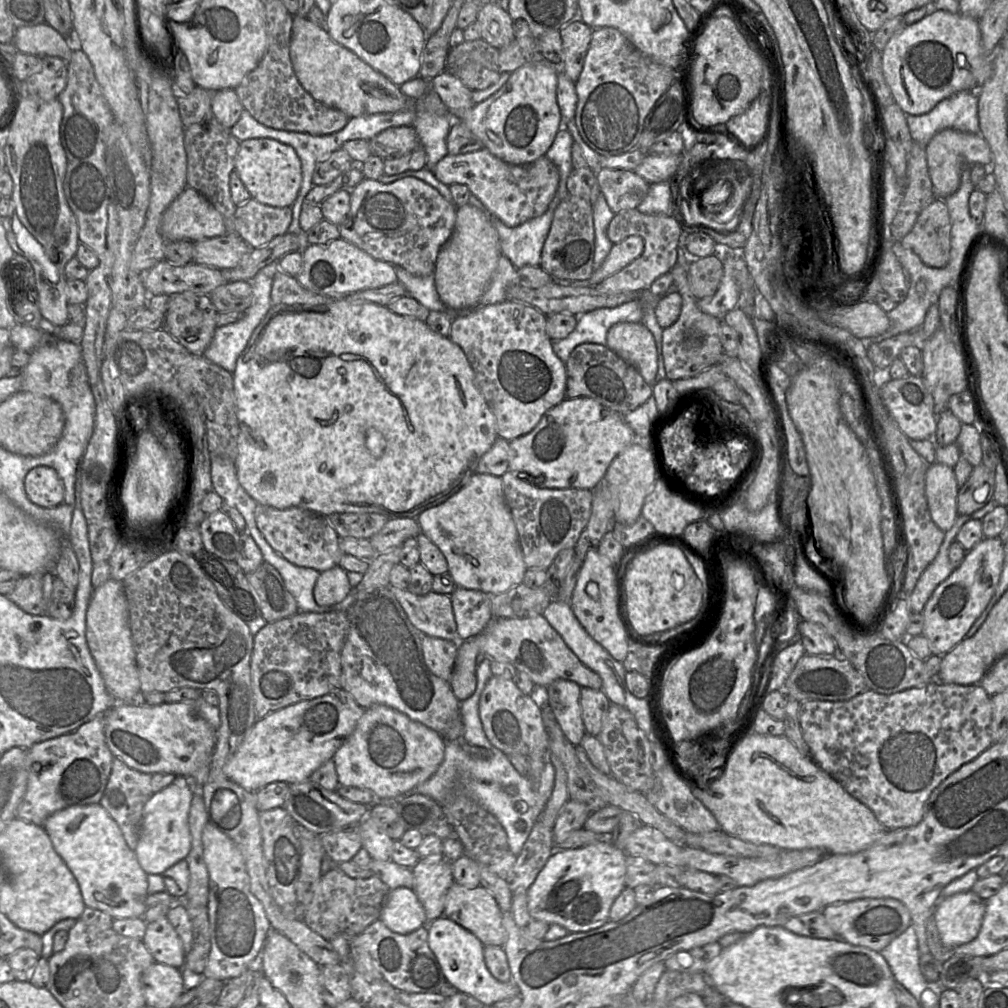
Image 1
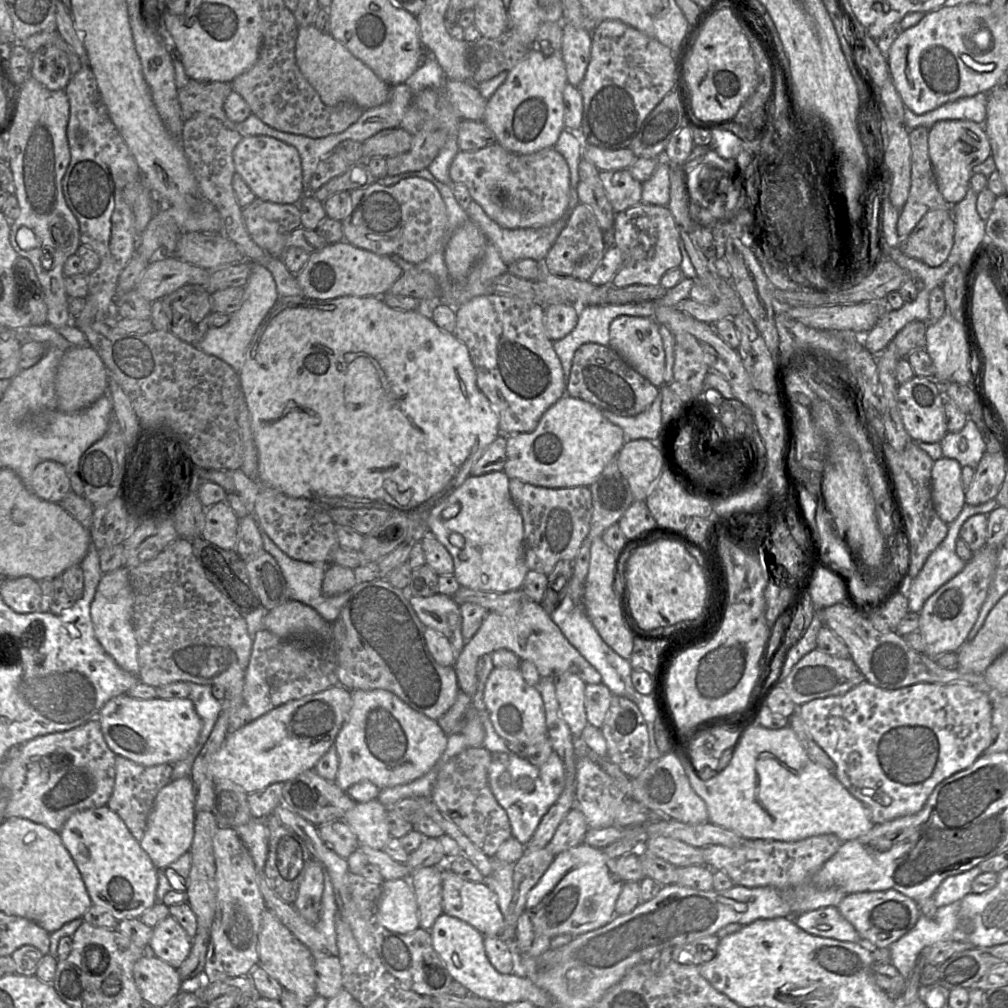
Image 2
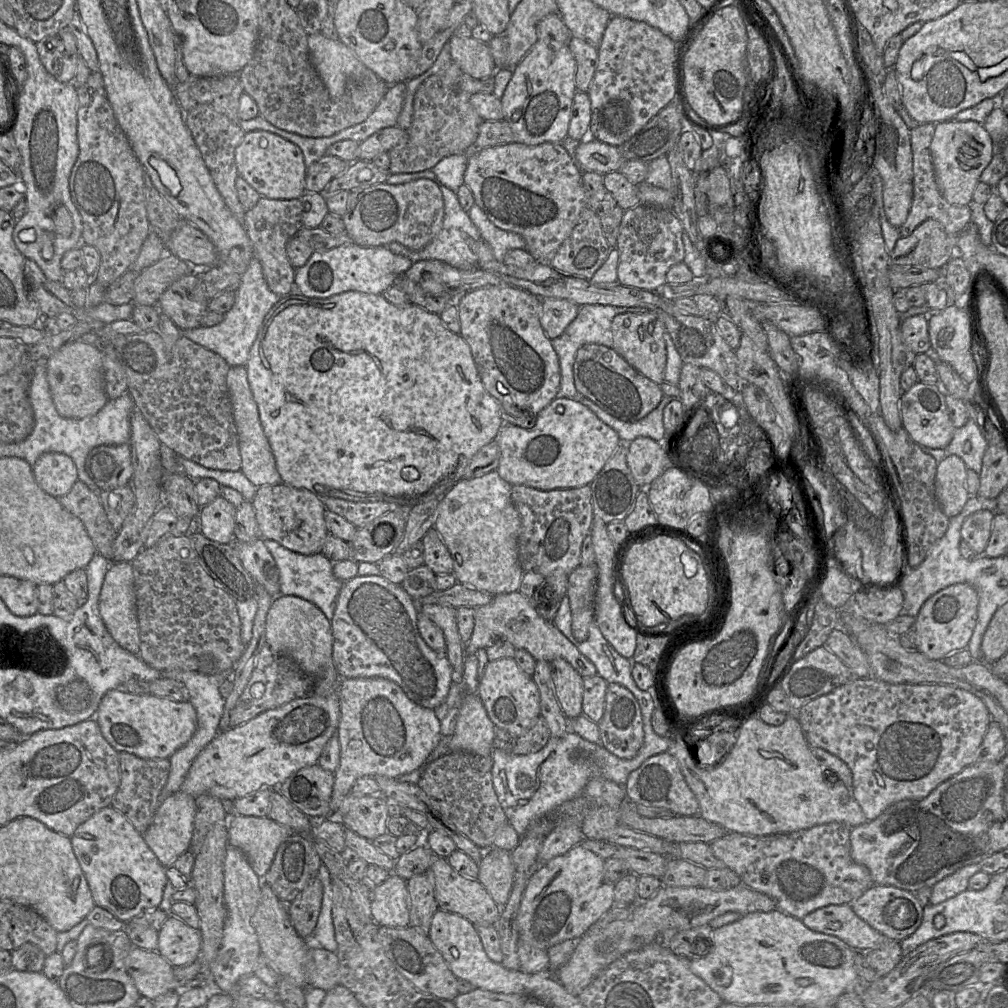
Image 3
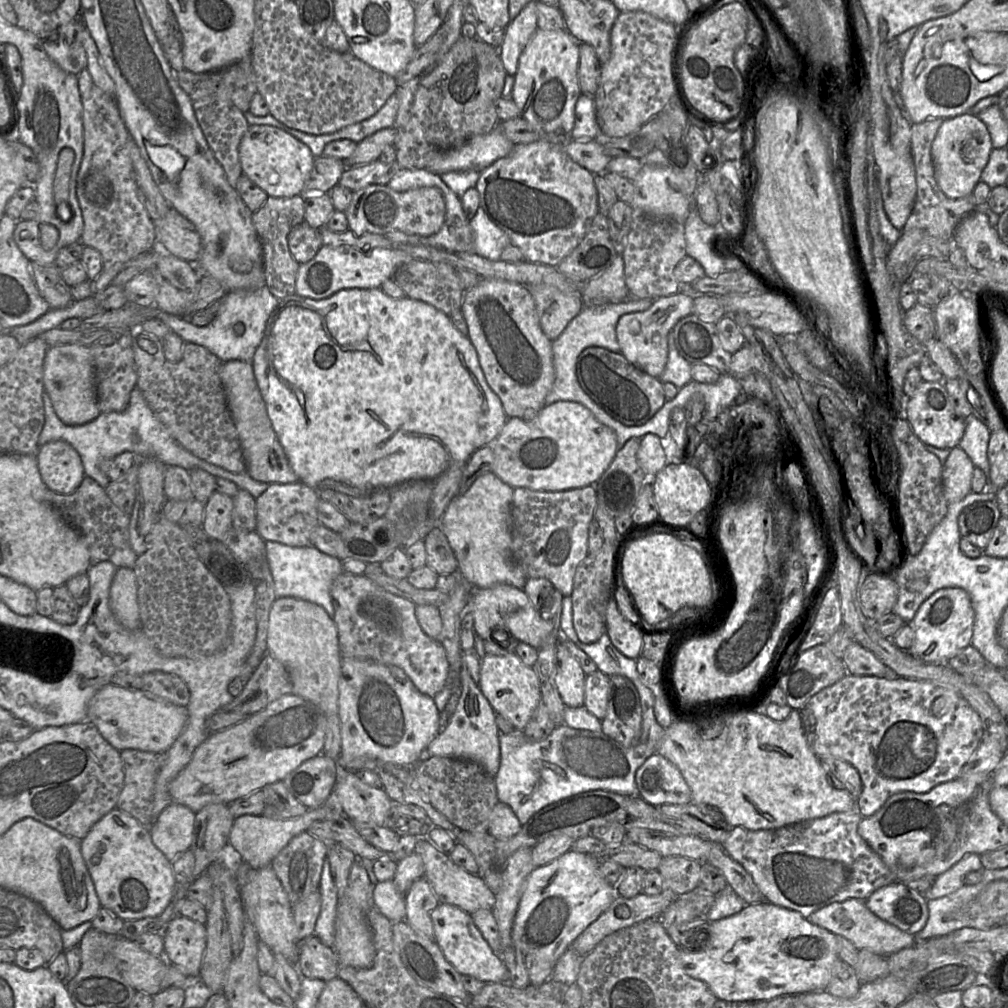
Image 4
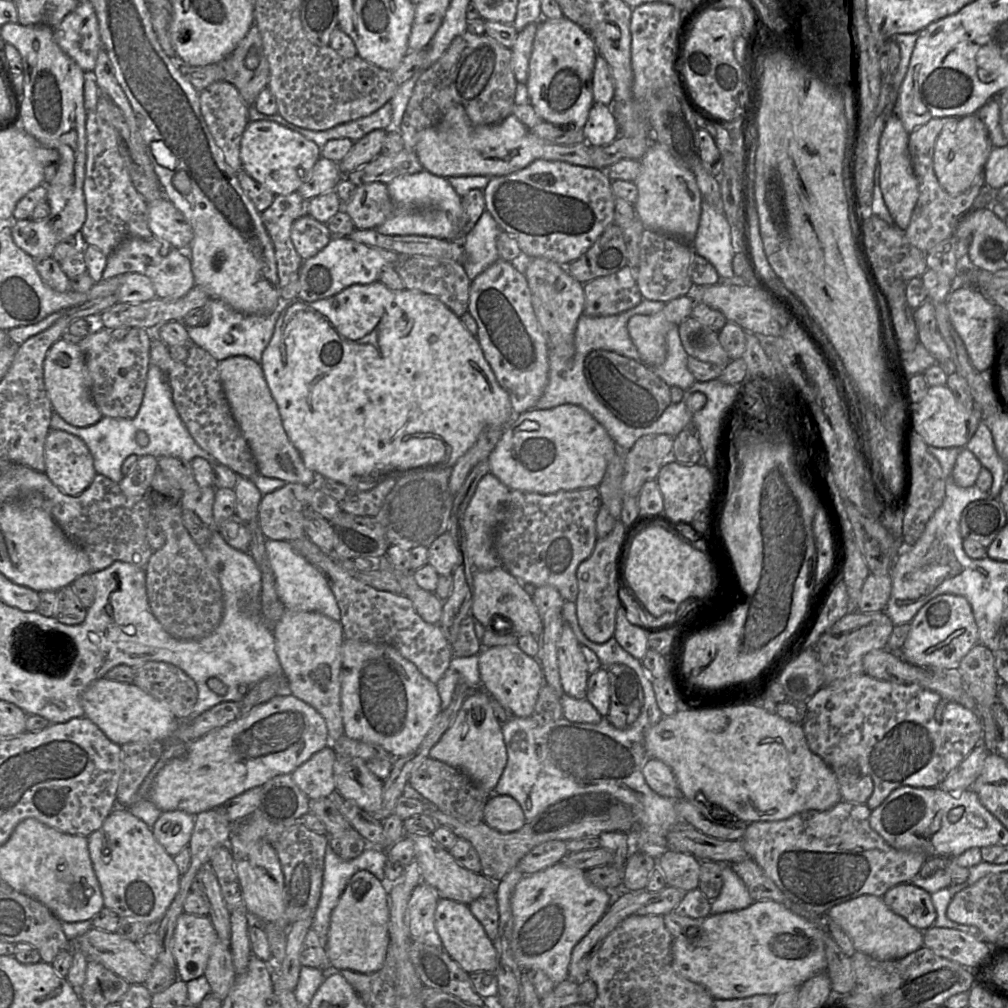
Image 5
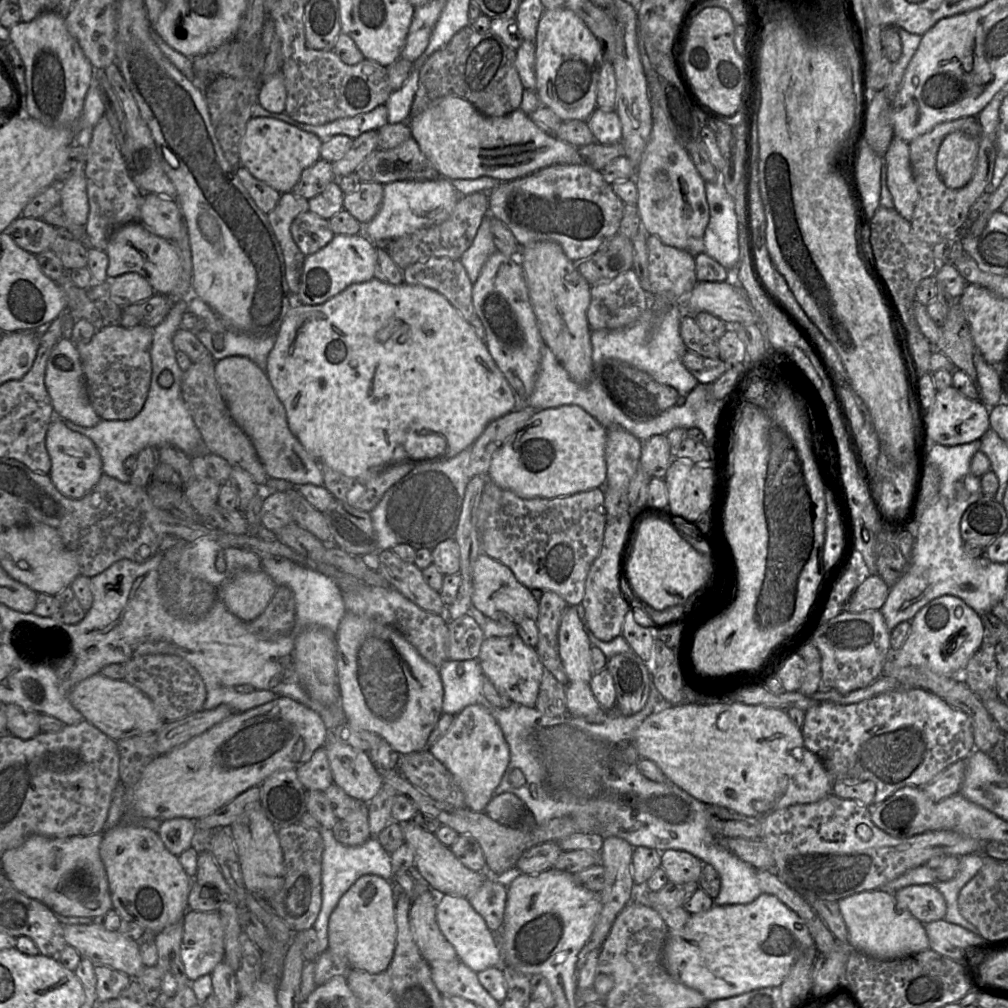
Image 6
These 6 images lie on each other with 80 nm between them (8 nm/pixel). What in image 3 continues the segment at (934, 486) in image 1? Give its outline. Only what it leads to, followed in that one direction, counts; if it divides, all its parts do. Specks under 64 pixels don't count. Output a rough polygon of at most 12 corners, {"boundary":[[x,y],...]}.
{"boundary":[[948,454],[938,463],[936,498],[948,518],[970,497],[964,461]]}

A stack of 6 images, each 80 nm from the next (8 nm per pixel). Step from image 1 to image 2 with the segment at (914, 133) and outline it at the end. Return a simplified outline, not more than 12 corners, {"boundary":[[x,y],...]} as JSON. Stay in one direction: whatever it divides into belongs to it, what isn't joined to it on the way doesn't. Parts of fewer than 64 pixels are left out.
{"boundary":[[987,93],[959,98],[925,114],[905,108],[909,130],[946,120],[984,124]]}

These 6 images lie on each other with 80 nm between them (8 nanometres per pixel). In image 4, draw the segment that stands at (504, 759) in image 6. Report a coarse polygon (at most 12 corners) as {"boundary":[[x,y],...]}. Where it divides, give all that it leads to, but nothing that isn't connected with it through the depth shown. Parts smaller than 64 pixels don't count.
{"boundary":[[469,675],[453,715],[423,758],[500,766],[495,711]]}

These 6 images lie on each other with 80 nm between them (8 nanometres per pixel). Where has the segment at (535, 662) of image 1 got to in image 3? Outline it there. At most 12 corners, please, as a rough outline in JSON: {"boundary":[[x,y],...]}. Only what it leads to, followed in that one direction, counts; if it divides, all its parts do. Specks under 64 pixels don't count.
{"boundary":[[520,592],[474,608],[465,646],[497,641],[536,661],[563,658],[583,677],[595,665]]}

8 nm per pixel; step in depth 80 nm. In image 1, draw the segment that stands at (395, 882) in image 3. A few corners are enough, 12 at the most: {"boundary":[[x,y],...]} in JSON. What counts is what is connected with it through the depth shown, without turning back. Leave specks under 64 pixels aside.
{"boundary":[[389,890],[379,919],[399,934],[427,926],[414,890]]}

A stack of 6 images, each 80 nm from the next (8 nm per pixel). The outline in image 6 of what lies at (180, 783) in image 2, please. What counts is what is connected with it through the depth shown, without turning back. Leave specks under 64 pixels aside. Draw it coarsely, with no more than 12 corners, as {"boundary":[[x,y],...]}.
{"boundary":[[194,820],[162,821],[158,835],[178,856],[191,846]]}

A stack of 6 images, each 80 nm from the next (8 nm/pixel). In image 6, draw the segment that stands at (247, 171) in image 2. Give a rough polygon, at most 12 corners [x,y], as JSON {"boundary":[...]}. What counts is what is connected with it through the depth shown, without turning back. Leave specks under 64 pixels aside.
{"boundary":[[252,117],[242,167],[280,193],[320,159],[323,142]]}

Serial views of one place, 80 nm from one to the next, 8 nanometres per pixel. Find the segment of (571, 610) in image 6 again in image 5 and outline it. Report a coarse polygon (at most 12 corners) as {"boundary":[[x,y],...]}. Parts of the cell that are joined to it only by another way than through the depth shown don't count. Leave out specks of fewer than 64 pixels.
{"boundary":[[563,620],[557,661],[563,693],[586,698],[581,644]]}

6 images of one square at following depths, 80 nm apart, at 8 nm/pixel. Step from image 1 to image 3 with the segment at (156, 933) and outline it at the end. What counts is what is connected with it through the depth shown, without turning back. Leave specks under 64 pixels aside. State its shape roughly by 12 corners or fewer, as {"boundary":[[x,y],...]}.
{"boundary":[[169,915],[156,951],[174,967],[200,958],[201,930]]}

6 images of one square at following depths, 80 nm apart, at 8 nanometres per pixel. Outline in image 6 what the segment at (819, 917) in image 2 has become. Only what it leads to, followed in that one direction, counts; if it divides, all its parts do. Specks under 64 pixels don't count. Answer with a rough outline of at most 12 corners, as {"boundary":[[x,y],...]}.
{"boundary":[[893,893],[838,903],[859,953],[891,960],[930,948]]}

